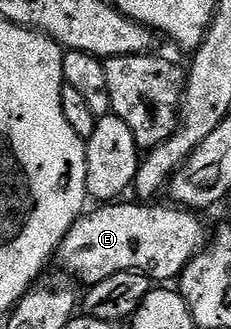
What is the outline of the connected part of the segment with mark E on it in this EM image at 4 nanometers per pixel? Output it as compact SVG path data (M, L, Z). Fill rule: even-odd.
M172 203L124 204L101 204L73 223L58 250L61 270L77 282L85 281L88 287L122 271L144 273L156 283L175 282L205 244L204 225L196 218L199 216Z

